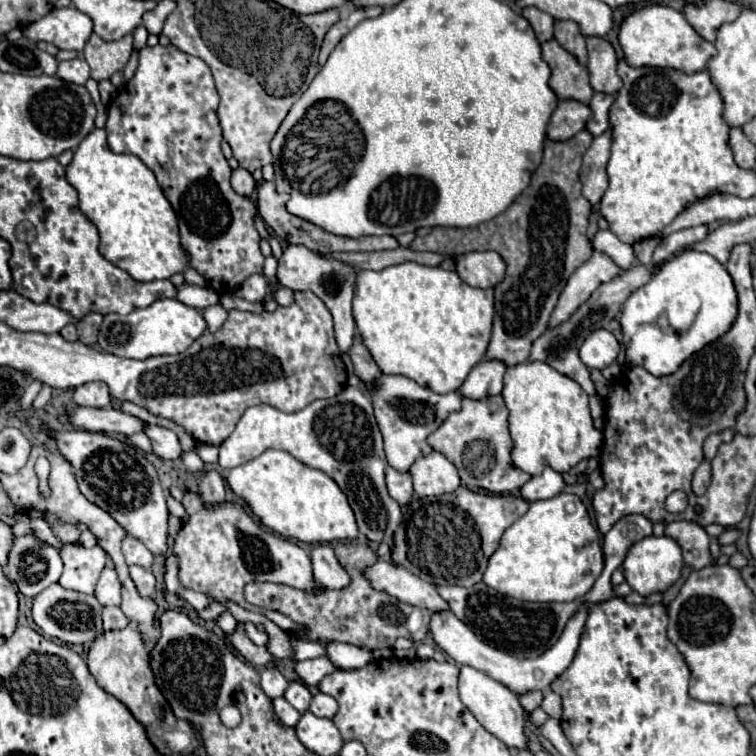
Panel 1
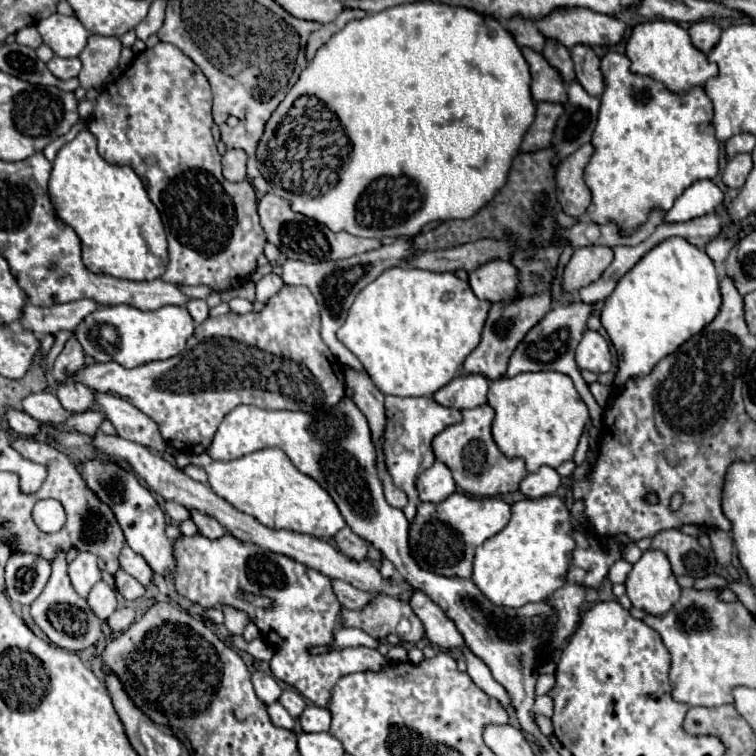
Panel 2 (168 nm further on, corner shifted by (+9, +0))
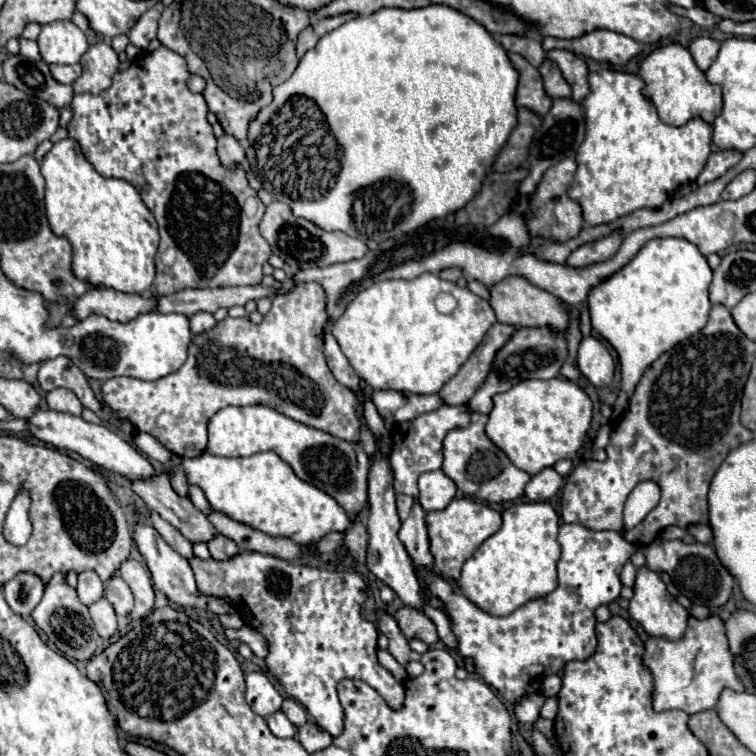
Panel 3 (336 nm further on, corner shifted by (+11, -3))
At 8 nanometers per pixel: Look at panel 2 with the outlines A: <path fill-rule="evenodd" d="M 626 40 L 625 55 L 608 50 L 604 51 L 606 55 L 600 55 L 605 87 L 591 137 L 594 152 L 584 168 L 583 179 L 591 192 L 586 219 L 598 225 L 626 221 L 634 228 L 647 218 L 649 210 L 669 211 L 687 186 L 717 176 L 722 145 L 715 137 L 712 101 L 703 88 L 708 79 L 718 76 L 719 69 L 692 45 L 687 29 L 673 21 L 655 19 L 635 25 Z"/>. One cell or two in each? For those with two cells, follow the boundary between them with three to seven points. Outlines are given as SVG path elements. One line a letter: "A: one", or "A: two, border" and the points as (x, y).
A: two, border (625, 54), (632, 72), (651, 76), (672, 92), (683, 93), (695, 86), (702, 88)

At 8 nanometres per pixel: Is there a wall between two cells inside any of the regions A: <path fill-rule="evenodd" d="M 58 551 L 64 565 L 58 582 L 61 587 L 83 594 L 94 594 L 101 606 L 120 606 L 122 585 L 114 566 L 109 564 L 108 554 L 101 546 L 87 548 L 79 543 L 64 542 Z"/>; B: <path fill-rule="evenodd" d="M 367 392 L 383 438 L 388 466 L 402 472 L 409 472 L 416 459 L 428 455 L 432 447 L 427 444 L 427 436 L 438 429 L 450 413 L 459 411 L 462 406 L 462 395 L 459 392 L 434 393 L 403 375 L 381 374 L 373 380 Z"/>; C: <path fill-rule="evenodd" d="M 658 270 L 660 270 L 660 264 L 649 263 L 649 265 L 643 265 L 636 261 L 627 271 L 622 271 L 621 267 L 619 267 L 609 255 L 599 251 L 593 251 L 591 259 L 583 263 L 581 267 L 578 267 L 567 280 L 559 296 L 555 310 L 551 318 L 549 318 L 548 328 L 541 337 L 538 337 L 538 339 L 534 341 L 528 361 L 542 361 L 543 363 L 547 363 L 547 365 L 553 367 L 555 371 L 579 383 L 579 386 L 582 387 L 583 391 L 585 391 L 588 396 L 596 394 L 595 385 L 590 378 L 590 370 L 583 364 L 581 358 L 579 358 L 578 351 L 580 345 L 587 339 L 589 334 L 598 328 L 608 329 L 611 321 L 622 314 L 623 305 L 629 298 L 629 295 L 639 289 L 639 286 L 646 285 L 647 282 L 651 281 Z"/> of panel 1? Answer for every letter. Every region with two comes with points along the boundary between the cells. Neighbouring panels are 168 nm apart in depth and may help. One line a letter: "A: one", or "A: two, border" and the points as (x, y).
A: two, border (109, 564), (99, 573), (94, 593)
B: one
C: two, border (622, 272), (603, 282), (566, 320), (548, 328)

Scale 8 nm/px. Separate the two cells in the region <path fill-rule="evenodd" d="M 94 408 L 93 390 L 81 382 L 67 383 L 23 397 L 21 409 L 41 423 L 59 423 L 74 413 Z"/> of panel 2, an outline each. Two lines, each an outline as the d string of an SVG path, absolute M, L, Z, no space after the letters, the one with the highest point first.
M81 382L67 383L53 389L63 409L71 414L84 413L94 408L93 390Z
M44 390L23 397L21 409L41 423L59 423L71 417L71 413L63 409L62 405L60 405L60 401L55 397L54 391L52 390Z

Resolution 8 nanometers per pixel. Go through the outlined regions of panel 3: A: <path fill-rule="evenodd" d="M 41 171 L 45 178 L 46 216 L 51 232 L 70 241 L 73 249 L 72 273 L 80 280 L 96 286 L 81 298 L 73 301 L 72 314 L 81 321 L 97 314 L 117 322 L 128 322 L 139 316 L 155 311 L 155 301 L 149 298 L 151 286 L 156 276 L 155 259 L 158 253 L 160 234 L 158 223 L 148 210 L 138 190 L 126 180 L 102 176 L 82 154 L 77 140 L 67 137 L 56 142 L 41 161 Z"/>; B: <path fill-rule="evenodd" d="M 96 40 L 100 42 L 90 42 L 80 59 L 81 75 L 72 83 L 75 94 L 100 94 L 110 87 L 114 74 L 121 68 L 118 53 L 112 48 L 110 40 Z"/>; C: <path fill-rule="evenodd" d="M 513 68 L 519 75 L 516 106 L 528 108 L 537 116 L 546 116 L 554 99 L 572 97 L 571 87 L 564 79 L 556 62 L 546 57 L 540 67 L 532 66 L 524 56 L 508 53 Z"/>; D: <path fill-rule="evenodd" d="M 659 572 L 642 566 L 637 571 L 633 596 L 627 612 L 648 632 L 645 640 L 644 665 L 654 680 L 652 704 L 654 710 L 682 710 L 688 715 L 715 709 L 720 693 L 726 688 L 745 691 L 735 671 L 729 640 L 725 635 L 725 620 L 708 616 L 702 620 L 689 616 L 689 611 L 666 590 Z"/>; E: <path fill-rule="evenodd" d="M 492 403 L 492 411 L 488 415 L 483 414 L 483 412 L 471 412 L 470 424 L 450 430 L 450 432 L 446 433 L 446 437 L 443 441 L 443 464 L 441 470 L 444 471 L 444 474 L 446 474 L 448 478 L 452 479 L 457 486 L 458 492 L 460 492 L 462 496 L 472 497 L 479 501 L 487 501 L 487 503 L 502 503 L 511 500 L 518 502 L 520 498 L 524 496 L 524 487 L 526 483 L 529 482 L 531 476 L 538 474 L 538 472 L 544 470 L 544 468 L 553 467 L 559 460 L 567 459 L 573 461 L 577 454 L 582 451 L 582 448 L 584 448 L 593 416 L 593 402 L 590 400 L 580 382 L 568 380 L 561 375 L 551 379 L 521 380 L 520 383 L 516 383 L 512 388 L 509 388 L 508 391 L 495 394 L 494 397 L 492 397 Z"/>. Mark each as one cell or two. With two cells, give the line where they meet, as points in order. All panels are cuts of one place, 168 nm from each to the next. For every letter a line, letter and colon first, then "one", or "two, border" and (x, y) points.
A: two, border (96, 287), (112, 287), (119, 291), (139, 293), (147, 296)
B: one
C: two, border (539, 67), (538, 70), (544, 90), (553, 99)
D: two, border (688, 614), (684, 633), (677, 639), (668, 639), (662, 635), (648, 637)
E: two, border (488, 415), (484, 427), (487, 437), (515, 465), (523, 469), (530, 476)

